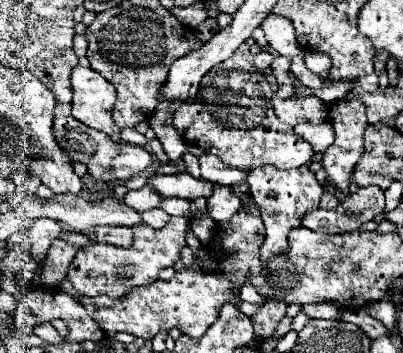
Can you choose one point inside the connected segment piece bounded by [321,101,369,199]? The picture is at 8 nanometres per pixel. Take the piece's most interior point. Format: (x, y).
(347, 117)

